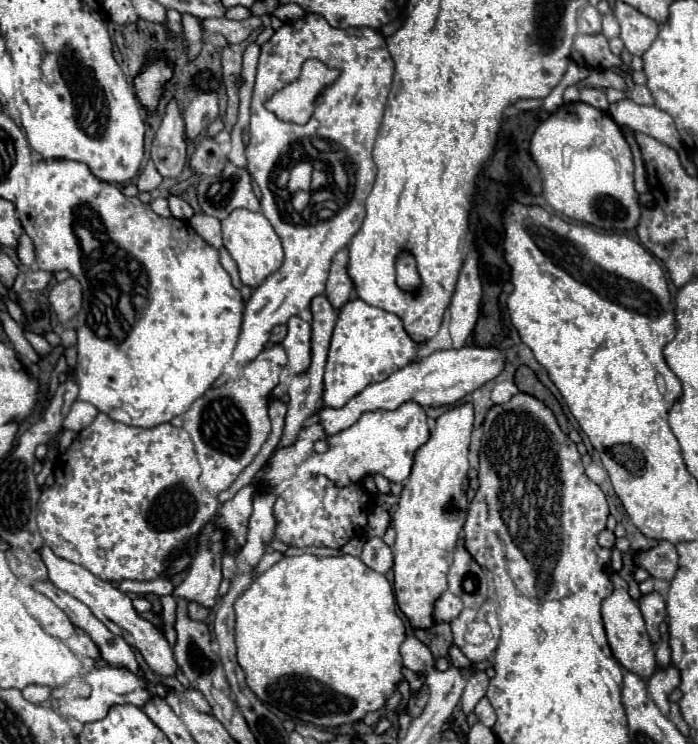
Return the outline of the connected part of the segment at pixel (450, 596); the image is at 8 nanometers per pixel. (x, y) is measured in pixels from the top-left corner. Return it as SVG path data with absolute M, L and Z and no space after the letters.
M446 591L438 601L436 601L436 605L434 605L434 615L438 617L438 619L442 619L442 621L452 621L452 619L456 619L458 615L460 615L460 611L464 609L464 605L462 605L462 599L460 597L456 597L454 593L450 593L450 591Z

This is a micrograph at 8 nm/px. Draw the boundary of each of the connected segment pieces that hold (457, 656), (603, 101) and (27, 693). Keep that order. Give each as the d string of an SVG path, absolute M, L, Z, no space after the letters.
M452 643L452 647L450 647L450 651L448 651L448 655L450 655L450 661L452 661L452 665L454 667L460 667L460 669L466 669L468 665L470 665L470 661L464 657L464 653Z
M592 87L580 89L580 99L582 99L584 103L588 103L588 105L600 109L600 111L606 111L608 105L610 105L608 99L606 99L606 95L604 95L600 89L592 89Z
M30 685L22 691L22 697L26 701L32 701L32 703L44 703L48 697L50 697L50 689L48 687L38 687L38 685Z

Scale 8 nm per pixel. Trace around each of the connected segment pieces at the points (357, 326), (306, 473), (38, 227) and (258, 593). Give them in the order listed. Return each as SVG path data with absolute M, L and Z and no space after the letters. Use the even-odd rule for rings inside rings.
M360 299L348 301L338 313L338 321L332 333L321 406L342 407L345 400L360 393L366 385L382 381L390 373L408 365L414 359L418 347L420 345L406 335L400 317L378 307L370 307Z
M404 403L396 411L372 411L364 413L350 429L328 437L328 451L310 455L296 471L297 483L310 477L326 475L336 485L348 485L360 481L364 475L382 473L392 483L404 483L410 477L416 449L430 437L427 414L418 403Z
M58 159L56 161L38 161L28 177L26 197L30 201L30 209L22 221L24 221L26 233L32 237L34 245L36 245L38 267L44 271L54 271L54 273L68 269L82 283L82 289L84 289L84 307L76 315L76 335L78 335L76 377L78 377L78 385L80 385L78 399L92 403L98 411L110 415L114 421L120 421L120 423L132 425L132 427L142 427L142 429L156 427L160 423L168 423L174 417L186 413L190 409L192 401L202 397L212 387L212 383L222 375L224 365L232 359L232 351L236 347L236 341L240 335L240 325L242 325L244 301L242 301L240 291L236 291L232 287L230 275L222 269L222 265L218 261L218 251L212 249L210 245L206 245L198 237L198 233L190 227L188 221L180 221L176 217L164 219L164 217L156 215L154 211L150 211L150 207L142 205L138 197L124 197L120 193L120 189L116 189L114 185L96 179L84 163L58 161ZM122 403L130 403L136 409L136 413L130 415L128 411L118 409Z
M298 555L298 557L282 557L276 565L264 571L260 577L252 581L252 585L236 599L234 603L236 613L236 655L238 663L246 673L246 683L252 693L266 705L272 705L284 711L292 721L314 723L318 727L338 727L344 723L354 723L364 719L368 711L376 711L384 705L384 701L396 691L396 683L402 681L402 657L398 653L400 643L404 641L404 623L396 613L394 593L388 579L372 569L368 569L358 557L342 555L342 557L316 557L316 555Z

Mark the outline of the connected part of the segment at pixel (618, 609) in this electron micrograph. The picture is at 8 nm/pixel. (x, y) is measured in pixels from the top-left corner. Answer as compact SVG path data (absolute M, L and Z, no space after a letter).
M618 575L612 577L612 583L614 583L612 595L602 601L602 619L604 619L608 643L612 647L614 657L618 659L618 663L624 669L640 675L642 679L648 679L656 671L656 653L654 653L652 641L650 641L648 633L646 633L644 617L642 617L642 613L638 609L638 603L628 595L628 583Z

